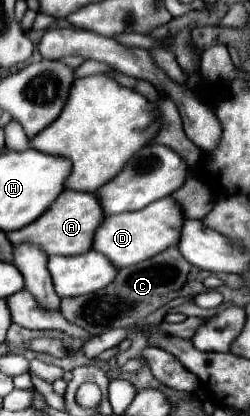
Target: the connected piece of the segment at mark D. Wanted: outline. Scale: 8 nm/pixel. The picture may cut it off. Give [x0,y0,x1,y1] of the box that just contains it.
[93,198,181,270]

